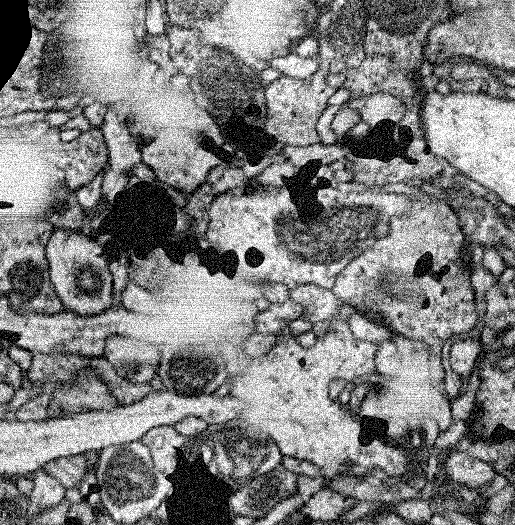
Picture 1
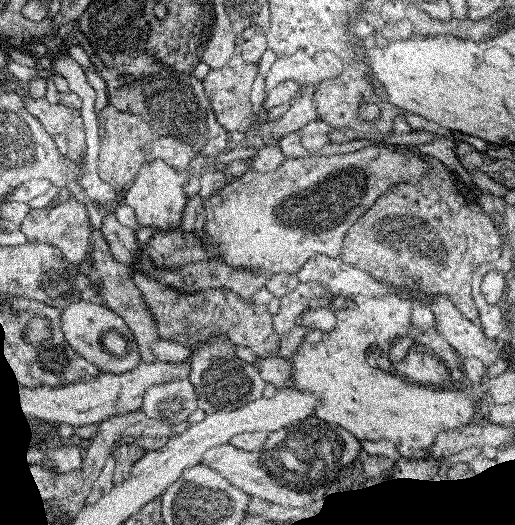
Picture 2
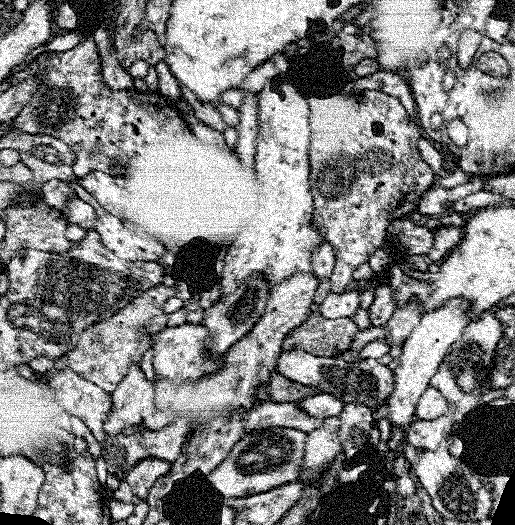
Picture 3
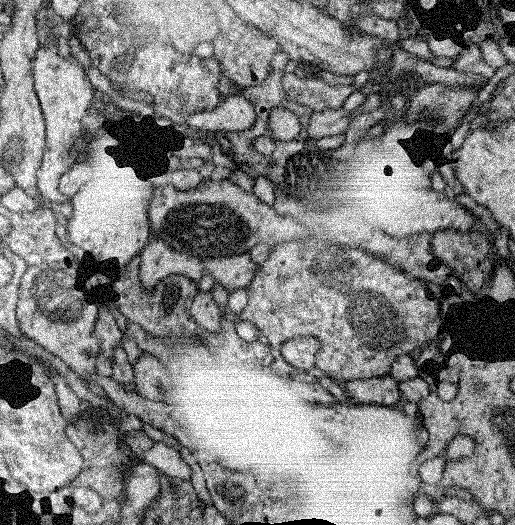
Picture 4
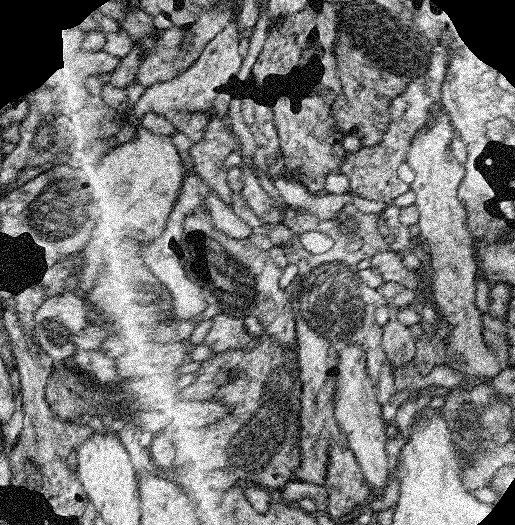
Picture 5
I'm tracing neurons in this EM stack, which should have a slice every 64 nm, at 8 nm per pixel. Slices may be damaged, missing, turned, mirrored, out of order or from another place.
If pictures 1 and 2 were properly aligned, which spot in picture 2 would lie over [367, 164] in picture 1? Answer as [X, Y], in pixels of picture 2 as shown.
[327, 125]

